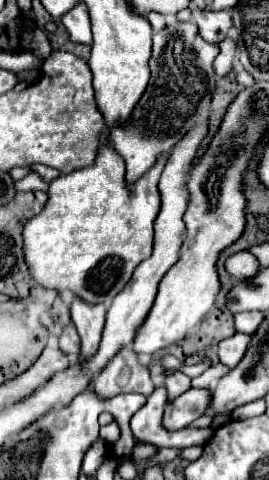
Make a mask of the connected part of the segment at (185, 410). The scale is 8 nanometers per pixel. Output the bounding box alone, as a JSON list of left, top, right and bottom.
[164,388,212,430]

